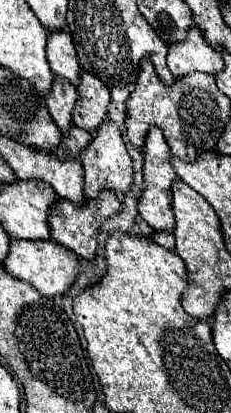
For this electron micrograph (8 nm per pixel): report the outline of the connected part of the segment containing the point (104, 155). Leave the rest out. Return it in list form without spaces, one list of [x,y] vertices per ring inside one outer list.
[[[105,120],[95,132],[91,142],[81,150],[79,154],[83,164],[83,178],[85,178],[85,196],[95,198],[103,188],[111,188],[117,194],[123,194],[129,190],[133,180],[133,164],[125,150],[125,142],[121,138],[121,130],[111,120]]]

